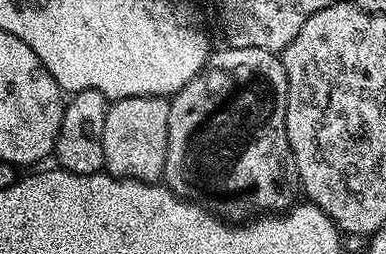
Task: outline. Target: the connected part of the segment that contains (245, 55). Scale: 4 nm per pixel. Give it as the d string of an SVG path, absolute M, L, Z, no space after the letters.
M222 46L222 51L214 50L209 56L208 66L201 71L183 89L179 89L176 95L169 99L169 116L167 117L167 161L165 162L164 186L181 199L187 199L190 203L204 204L212 209L218 216L229 221L245 221L258 213L280 213L294 206L299 195L297 170L291 153L291 145L287 141L287 129L285 128L285 110L287 109L287 73L281 64L280 54L267 49L255 49L254 47L230 47Z

